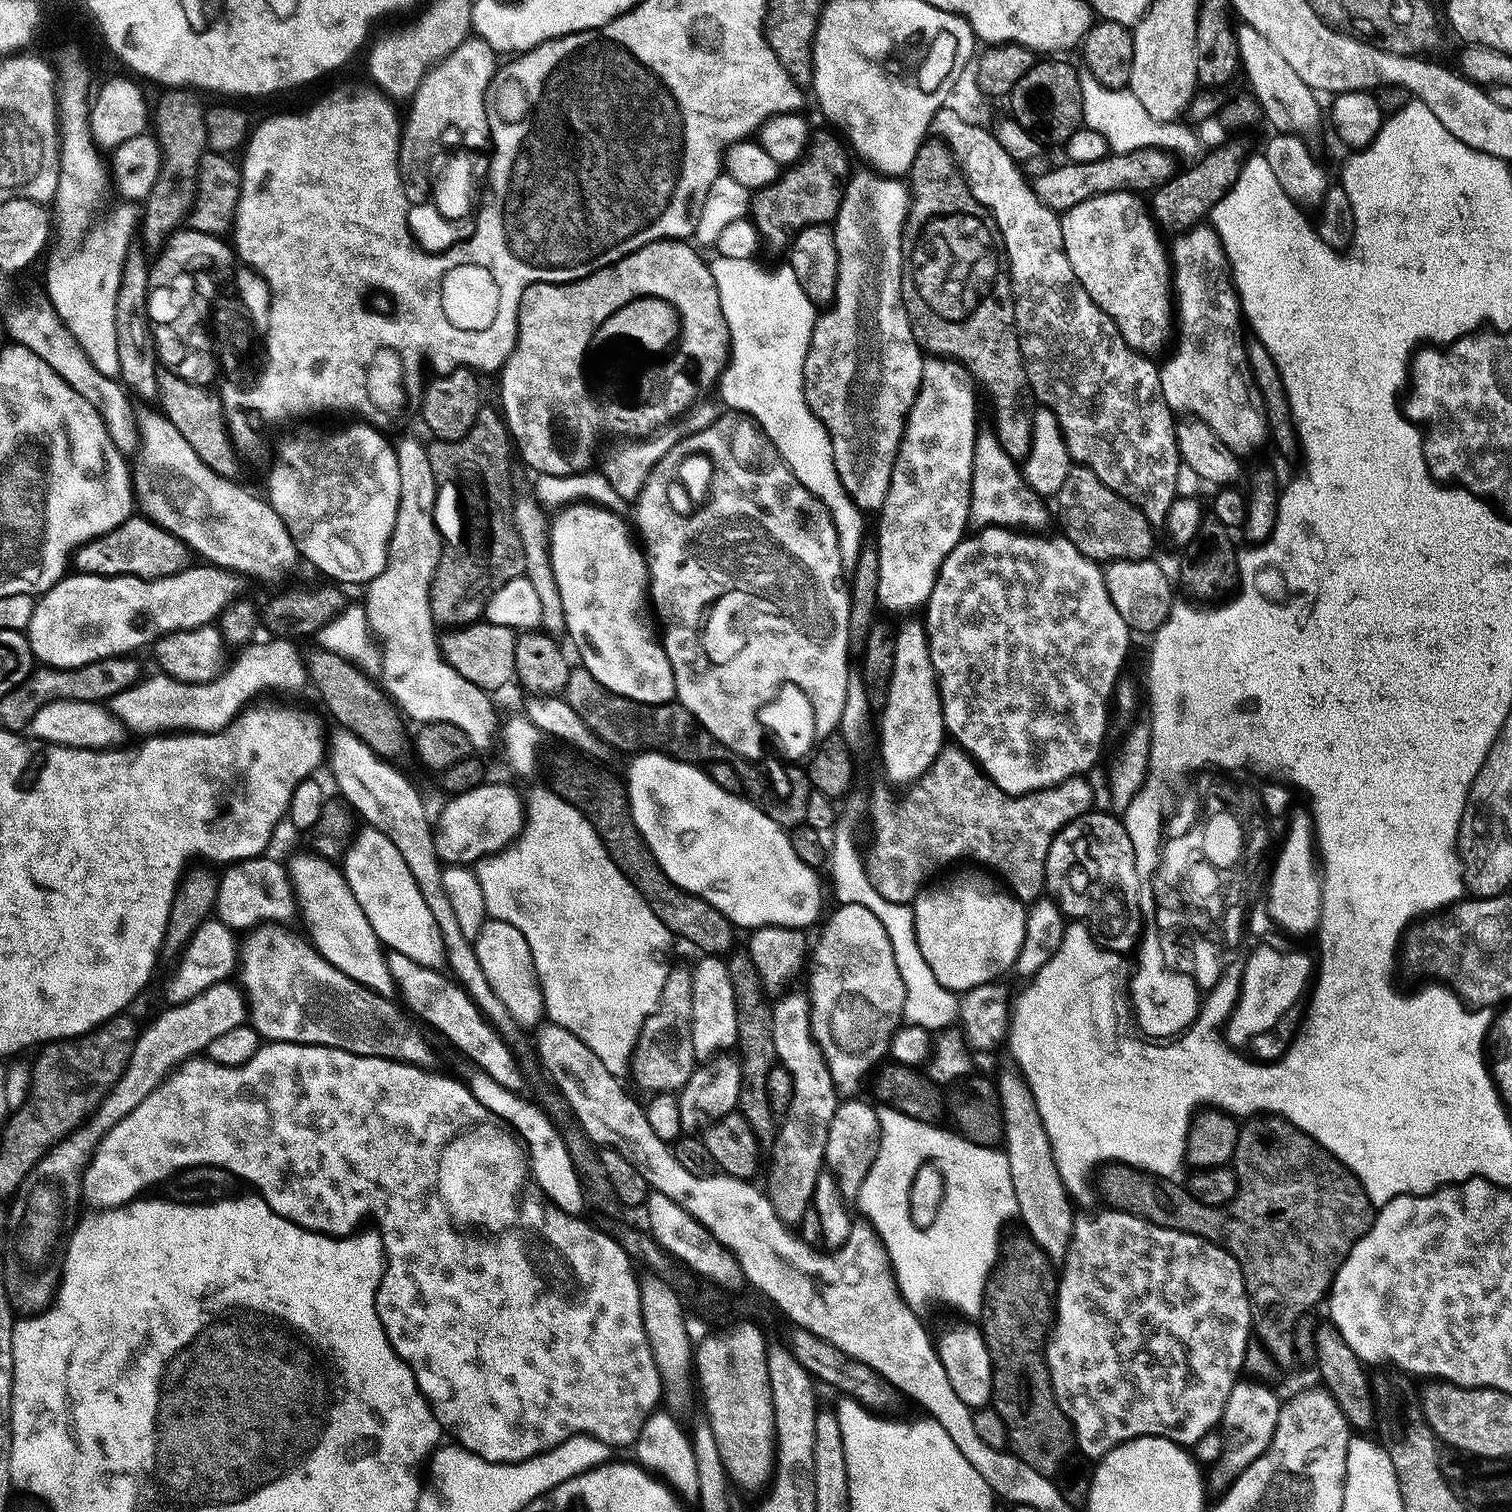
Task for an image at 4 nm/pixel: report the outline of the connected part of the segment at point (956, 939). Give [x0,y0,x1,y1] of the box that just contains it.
[920,884,1027,994]

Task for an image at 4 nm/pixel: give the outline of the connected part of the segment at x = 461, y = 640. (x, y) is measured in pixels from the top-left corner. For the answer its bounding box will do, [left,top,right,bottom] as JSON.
[440,622,518,694]

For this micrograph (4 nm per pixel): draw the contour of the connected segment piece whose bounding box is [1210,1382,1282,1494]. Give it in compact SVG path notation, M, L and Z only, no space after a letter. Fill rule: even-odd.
M1252 1383L1256 1384L1236 1384L1230 1394L1230 1402L1226 1402L1226 1414L1222 1425L1224 1453L1211 1469L1212 1476L1210 1472L1211 1487L1216 1487L1222 1494L1227 1493L1240 1475L1266 1454L1267 1448L1274 1441L1275 1430L1278 1429L1282 1400L1264 1385L1267 1383Z

